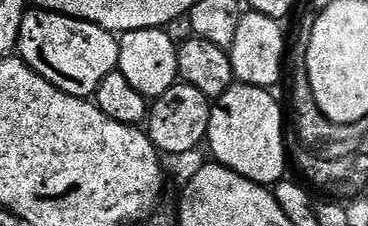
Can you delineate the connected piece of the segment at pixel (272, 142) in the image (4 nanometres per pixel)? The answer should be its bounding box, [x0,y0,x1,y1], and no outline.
[207,83,285,186]

